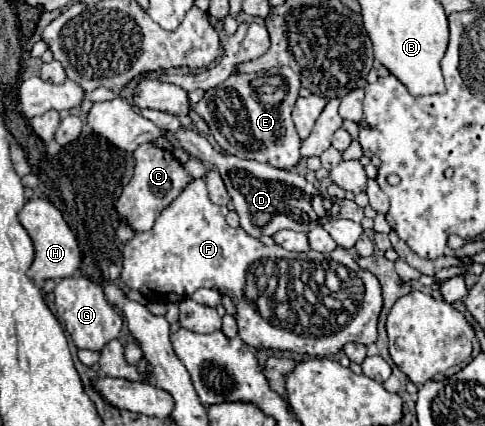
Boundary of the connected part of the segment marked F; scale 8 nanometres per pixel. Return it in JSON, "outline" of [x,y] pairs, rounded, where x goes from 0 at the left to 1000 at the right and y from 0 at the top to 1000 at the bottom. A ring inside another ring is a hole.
{"outline":[[[398,420],[377,453],[340,486],[328,509],[320,514],[320,528],[299,547],[278,547],[274,566],[266,566],[254,585],[254,641],[249,655],[266,678],[282,678],[299,688],[303,707],[328,707],[328,711],[369,711],[381,697],[394,697],[406,678],[452,678],[460,692],[472,692],[489,721],[489,763],[493,763],[493,791],[513,815],[546,815],[546,819],[575,819],[575,824],[604,824],[616,833],[637,838],[678,838],[695,833],[711,805],[748,805],[765,810],[777,796],[777,749],[790,721],[786,697],[786,669],[781,655],[773,660],[773,646],[761,636],[748,636],[728,599],[695,580],[682,589],[682,613],[695,613],[703,622],[715,622],[724,636],[724,655],[707,664],[703,683],[674,688],[670,664],[649,664],[645,646],[654,631],[654,589],[633,594],[604,594],[575,575],[542,575],[534,561],[509,552],[497,533],[472,533],[464,523],[468,486],[452,486],[431,472],[423,420]],[[513,617],[518,617],[518,678],[509,678],[509,646],[513,646]]]}

